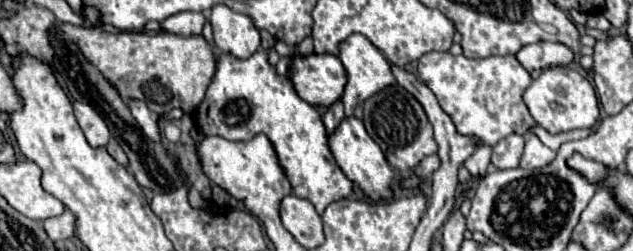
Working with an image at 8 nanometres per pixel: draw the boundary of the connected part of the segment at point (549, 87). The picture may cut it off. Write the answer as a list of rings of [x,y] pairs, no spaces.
[[[548,67],[532,81],[532,85],[526,89],[522,101],[526,103],[530,115],[534,121],[544,127],[548,133],[566,133],[572,129],[586,129],[594,127],[600,109],[598,99],[592,83],[574,67]]]

